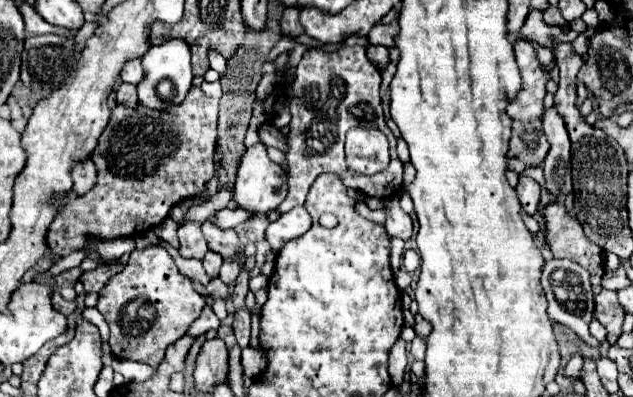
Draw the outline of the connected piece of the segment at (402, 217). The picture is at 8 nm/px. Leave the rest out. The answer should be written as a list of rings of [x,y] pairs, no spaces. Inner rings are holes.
[[[391,198],[385,202],[385,206],[389,208],[389,216],[385,220],[385,230],[389,236],[393,238],[401,238],[401,240],[409,240],[411,238],[411,218],[409,214],[405,214],[401,208],[399,208],[399,200],[397,198]]]

